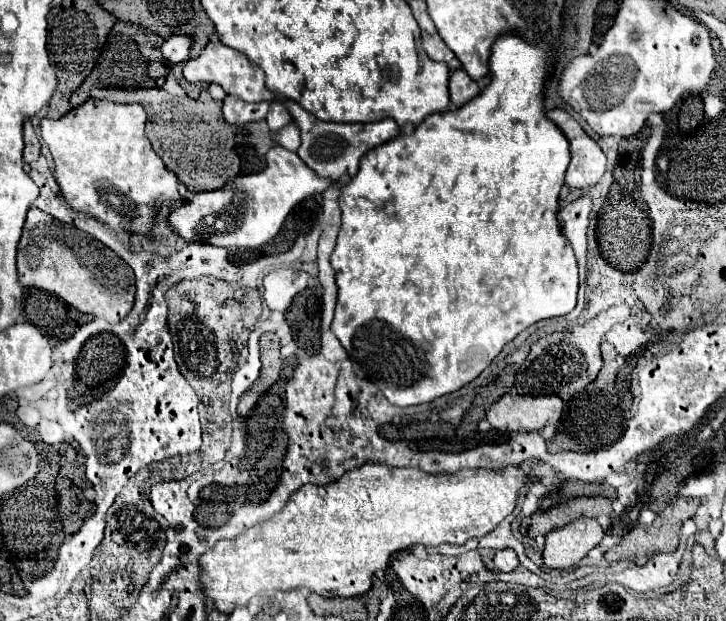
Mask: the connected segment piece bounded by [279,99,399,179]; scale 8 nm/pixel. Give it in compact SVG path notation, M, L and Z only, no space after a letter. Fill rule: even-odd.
M279 99L293 115L295 123L301 129L301 147L299 157L319 175L329 179L341 179L343 175L353 177L359 169L359 159L373 147L393 139L399 135L399 125L395 119L383 119L379 123L323 123L315 119L309 111L299 107L299 103L291 99Z

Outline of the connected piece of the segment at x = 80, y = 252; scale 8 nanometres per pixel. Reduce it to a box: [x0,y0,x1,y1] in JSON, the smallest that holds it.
[17,207,135,323]

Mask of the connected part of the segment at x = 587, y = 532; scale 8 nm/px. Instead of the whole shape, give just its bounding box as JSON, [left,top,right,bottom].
[543,519,603,569]

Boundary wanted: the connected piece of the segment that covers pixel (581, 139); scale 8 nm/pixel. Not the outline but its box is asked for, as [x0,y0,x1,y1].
[547,109,607,189]

